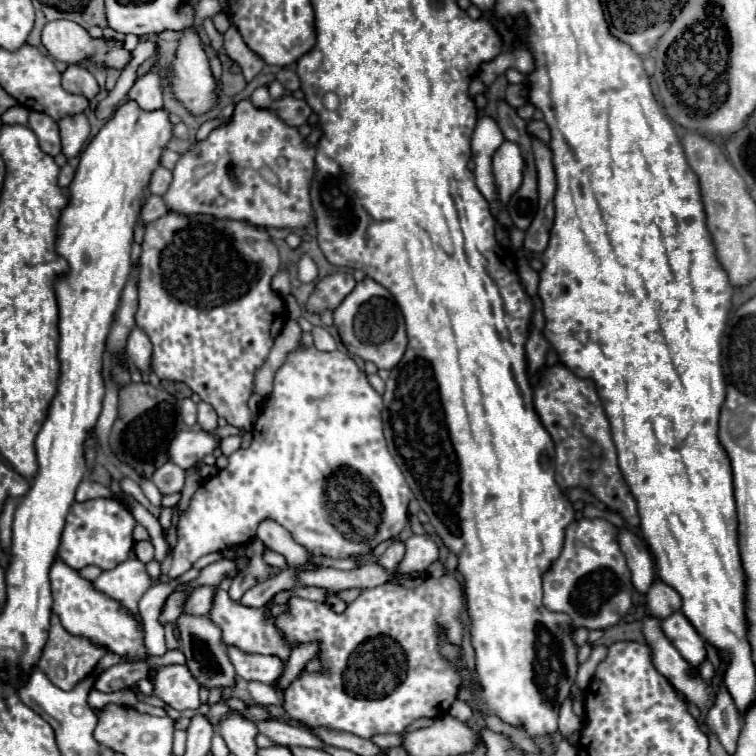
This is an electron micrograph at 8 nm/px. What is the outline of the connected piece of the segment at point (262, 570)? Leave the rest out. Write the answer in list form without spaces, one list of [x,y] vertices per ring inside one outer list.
[[[252,542],[252,548],[256,550],[254,556],[252,556],[252,560],[248,562],[248,566],[246,566],[242,572],[236,574],[236,578],[232,578],[232,586],[230,586],[230,590],[228,590],[228,594],[230,594],[232,600],[240,600],[242,594],[244,594],[248,588],[252,588],[252,586],[256,586],[256,584],[260,584],[260,582],[272,578],[272,566],[268,566],[268,564],[262,560],[262,556],[260,556],[260,554],[262,554],[262,544]]]

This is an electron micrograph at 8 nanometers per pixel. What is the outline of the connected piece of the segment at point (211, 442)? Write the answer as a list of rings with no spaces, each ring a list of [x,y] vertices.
[[[182,430],[172,438],[168,454],[176,466],[188,470],[190,466],[198,464],[204,456],[212,454],[216,446],[218,442],[214,434],[206,430]]]

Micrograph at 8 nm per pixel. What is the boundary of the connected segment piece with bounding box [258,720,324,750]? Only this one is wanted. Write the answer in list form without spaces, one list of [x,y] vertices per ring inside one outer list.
[[[270,720],[270,722],[264,722],[264,724],[258,724],[258,730],[262,734],[266,734],[268,738],[272,738],[276,744],[282,744],[282,746],[302,746],[302,748],[324,750],[322,740],[316,738],[314,734],[310,734],[304,728],[294,728],[294,726],[288,726],[284,722]]]

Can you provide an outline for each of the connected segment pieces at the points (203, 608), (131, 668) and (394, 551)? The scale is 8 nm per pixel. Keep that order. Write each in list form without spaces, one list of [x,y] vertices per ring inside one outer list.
[[[198,586],[188,600],[188,608],[192,608],[196,614],[208,614],[214,604],[214,592],[214,586]]]
[[[122,662],[122,664],[108,668],[104,674],[100,674],[94,688],[100,692],[116,692],[116,690],[130,688],[134,682],[138,682],[142,678],[144,678],[144,668],[140,668],[140,664]]]
[[[396,540],[396,542],[390,544],[388,550],[378,558],[378,564],[382,564],[382,566],[388,568],[388,570],[396,570],[396,566],[398,566],[398,562],[404,558],[404,554],[406,554],[404,542],[402,542],[402,540]]]

